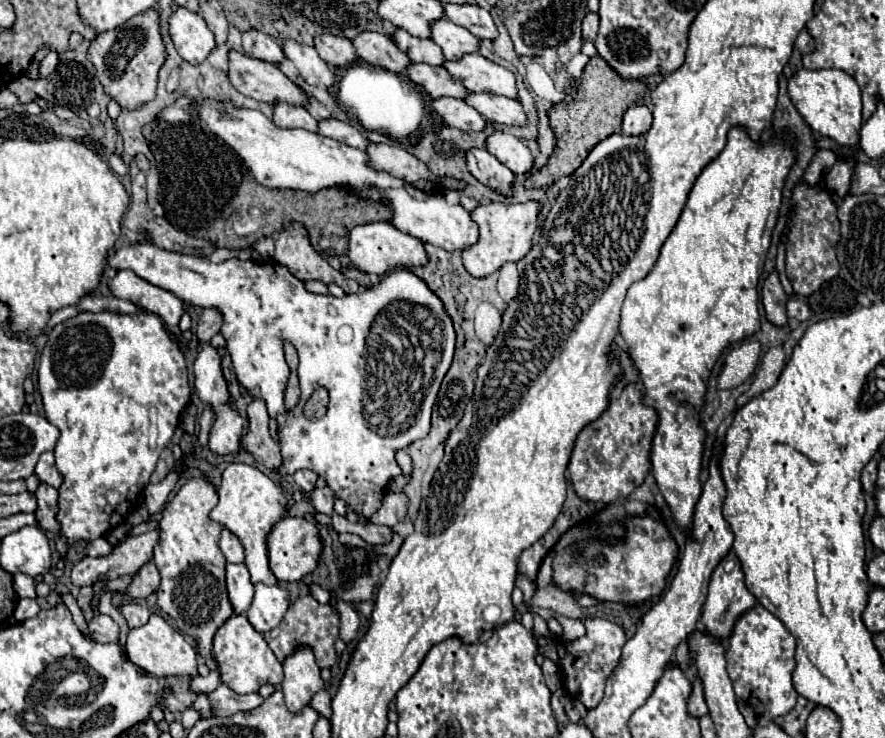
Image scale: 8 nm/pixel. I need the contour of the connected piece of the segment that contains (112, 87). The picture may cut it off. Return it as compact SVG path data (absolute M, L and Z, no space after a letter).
M149 8L119 28L101 32L87 48L87 60L93 64L95 76L103 84L105 94L117 100L123 110L139 110L151 102L157 90L157 74L167 60L167 50L161 38L159 10Z

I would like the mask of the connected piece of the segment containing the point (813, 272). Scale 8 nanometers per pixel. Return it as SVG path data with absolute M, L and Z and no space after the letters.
M803 182L795 186L791 202L795 204L797 212L793 214L793 228L787 242L787 278L797 294L809 296L839 272L839 262L835 258L835 244L839 240L837 208L827 190L821 190L819 186L809 188Z

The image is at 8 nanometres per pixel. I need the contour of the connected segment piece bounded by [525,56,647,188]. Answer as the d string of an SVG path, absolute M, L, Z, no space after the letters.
M593 56L589 60L589 64L585 66L579 82L567 92L565 100L555 104L549 110L549 120L551 120L551 126L557 136L557 148L555 148L555 154L551 156L549 164L543 170L531 174L525 180L525 184L529 188L541 188L541 186L551 186L555 180L559 180L563 176L571 176L575 172L575 168L579 168L579 164L583 164L583 160L587 158L587 152L591 152L591 148L595 148L595 144L599 144L601 140L605 140L607 136L611 136L615 132L621 132L623 114L637 100L643 100L645 90L647 90L647 86L643 82L621 78L601 56Z

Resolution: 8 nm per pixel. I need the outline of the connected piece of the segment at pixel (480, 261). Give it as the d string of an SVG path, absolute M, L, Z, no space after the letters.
M499 202L499 204L487 204L487 206L475 208L471 212L471 218L479 226L479 240L471 248L465 248L461 252L461 260L467 272L475 278L483 278L499 270L505 262L517 262L523 256L527 256L533 244L533 236L539 230L537 212L539 212L537 202L527 202L527 204Z

